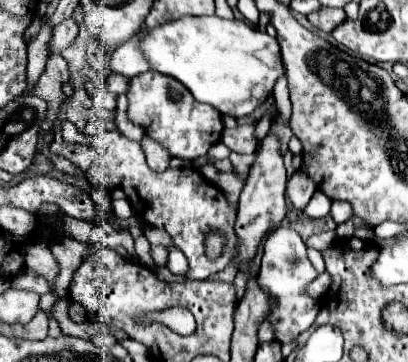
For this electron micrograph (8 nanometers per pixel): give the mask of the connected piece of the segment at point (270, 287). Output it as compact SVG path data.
M279 226L269 234L265 240L265 252L261 260L261 268L257 272L257 284L259 288L275 302L271 306L271 312L267 314L267 320L271 326L275 326L275 340L281 344L293 342L301 332L305 332L319 314L319 304L315 298L307 294L307 286L317 278L313 264L307 258L305 242L301 236L285 226Z

